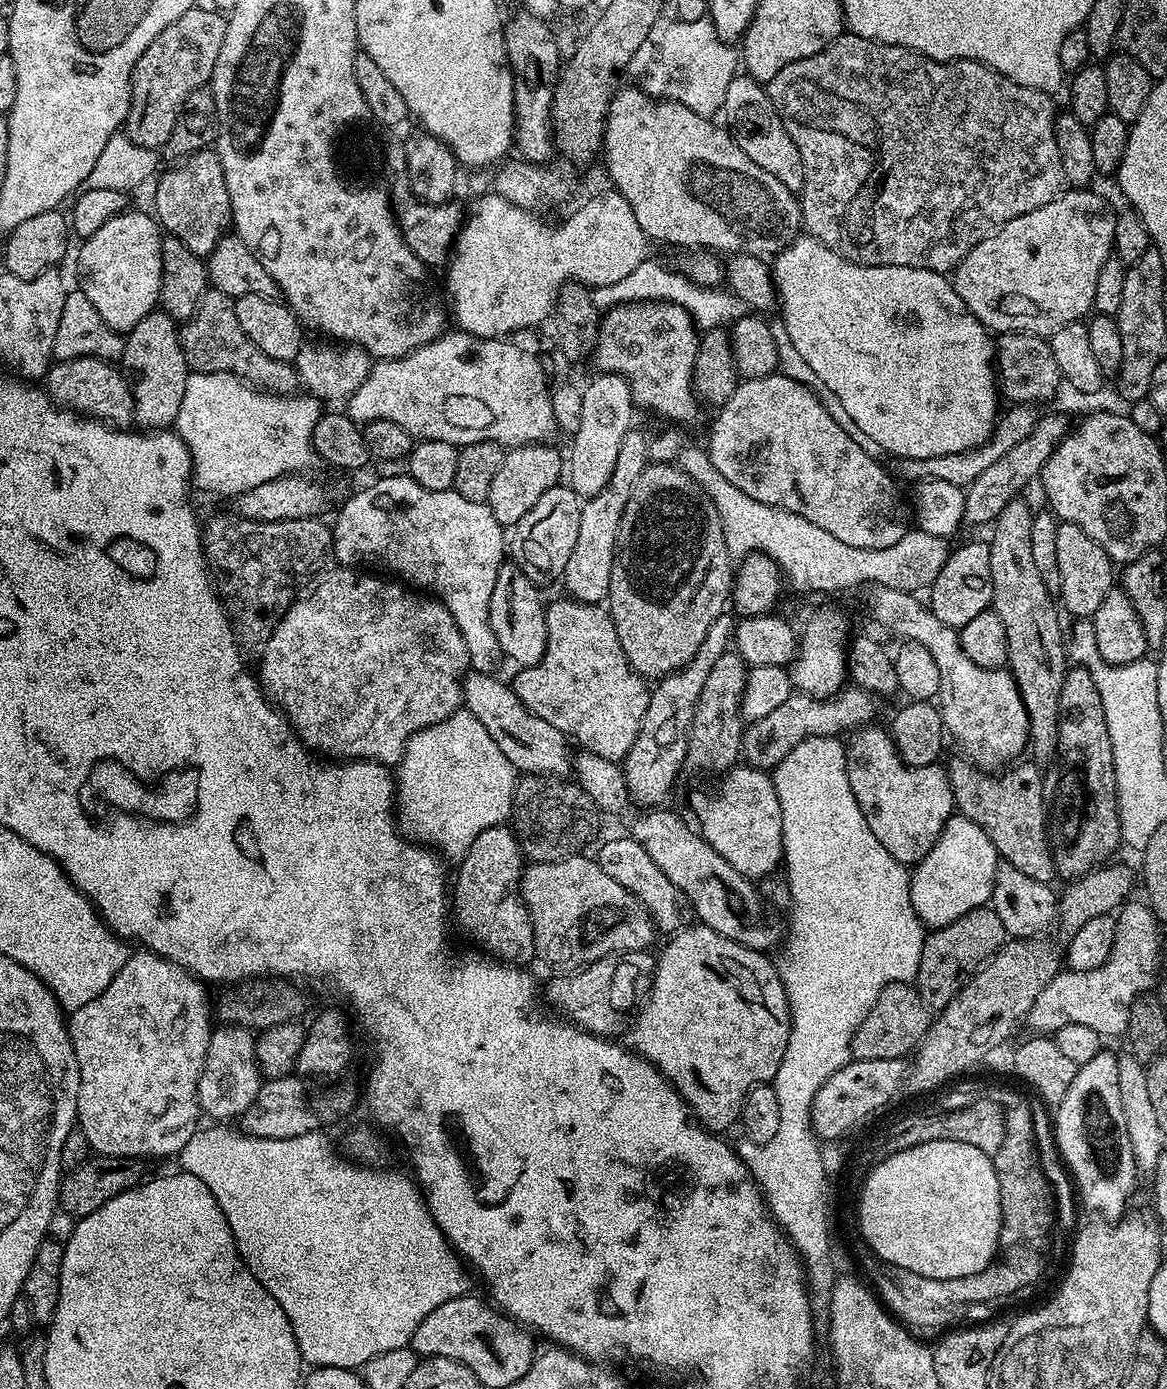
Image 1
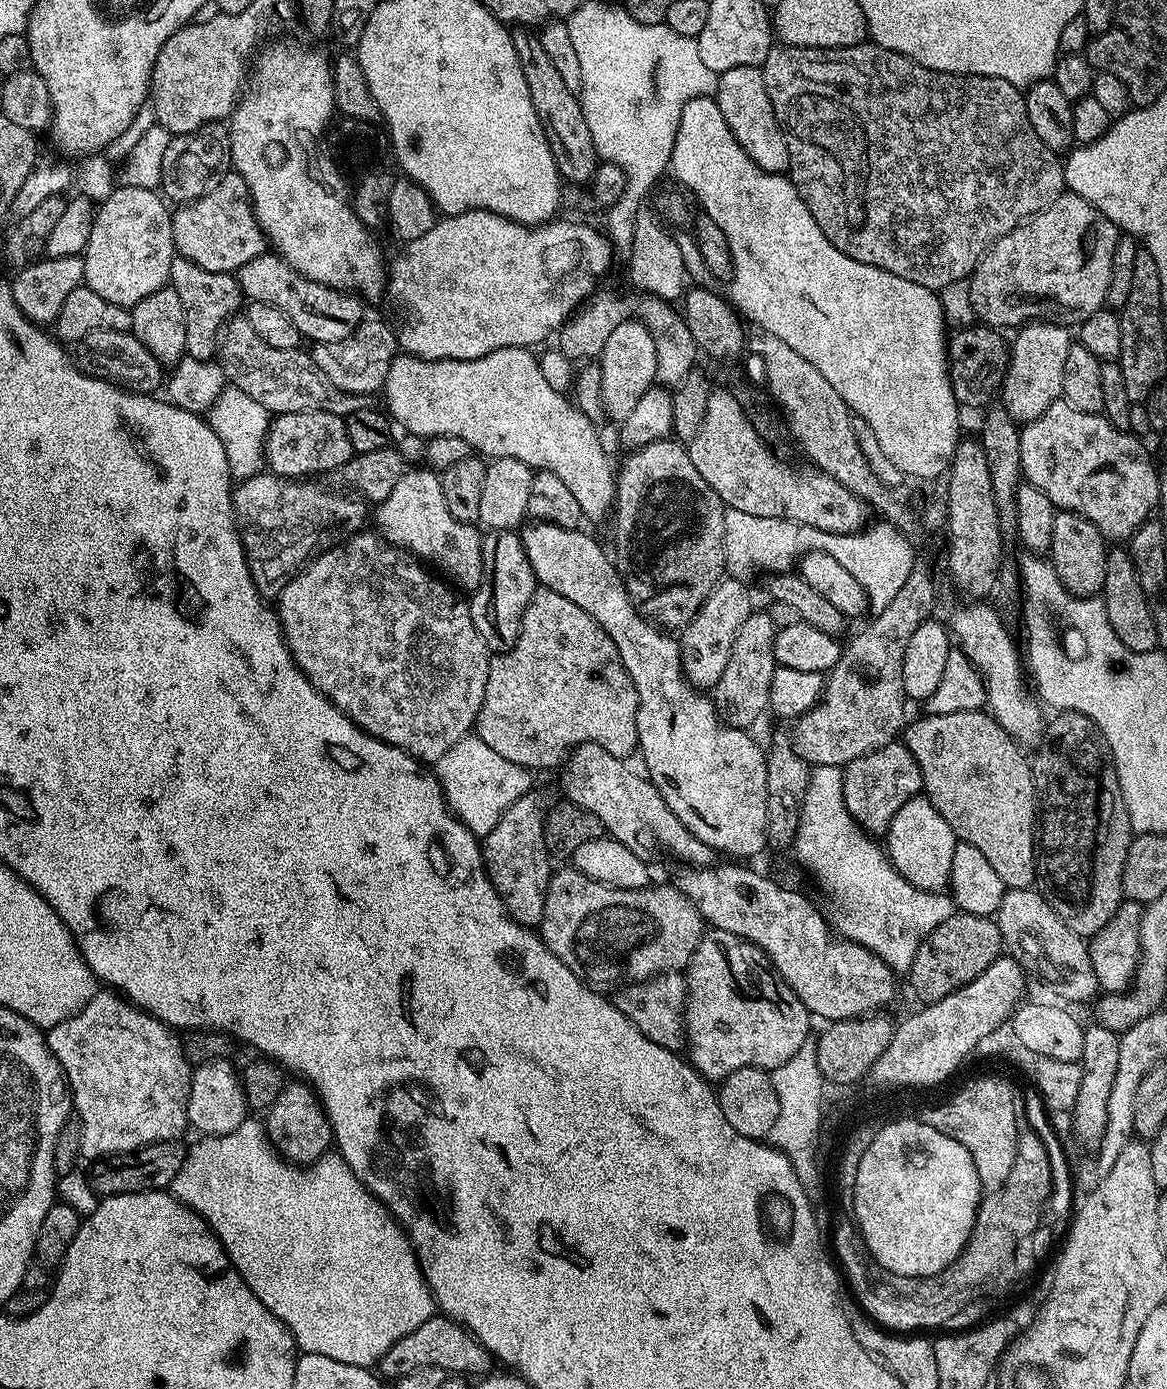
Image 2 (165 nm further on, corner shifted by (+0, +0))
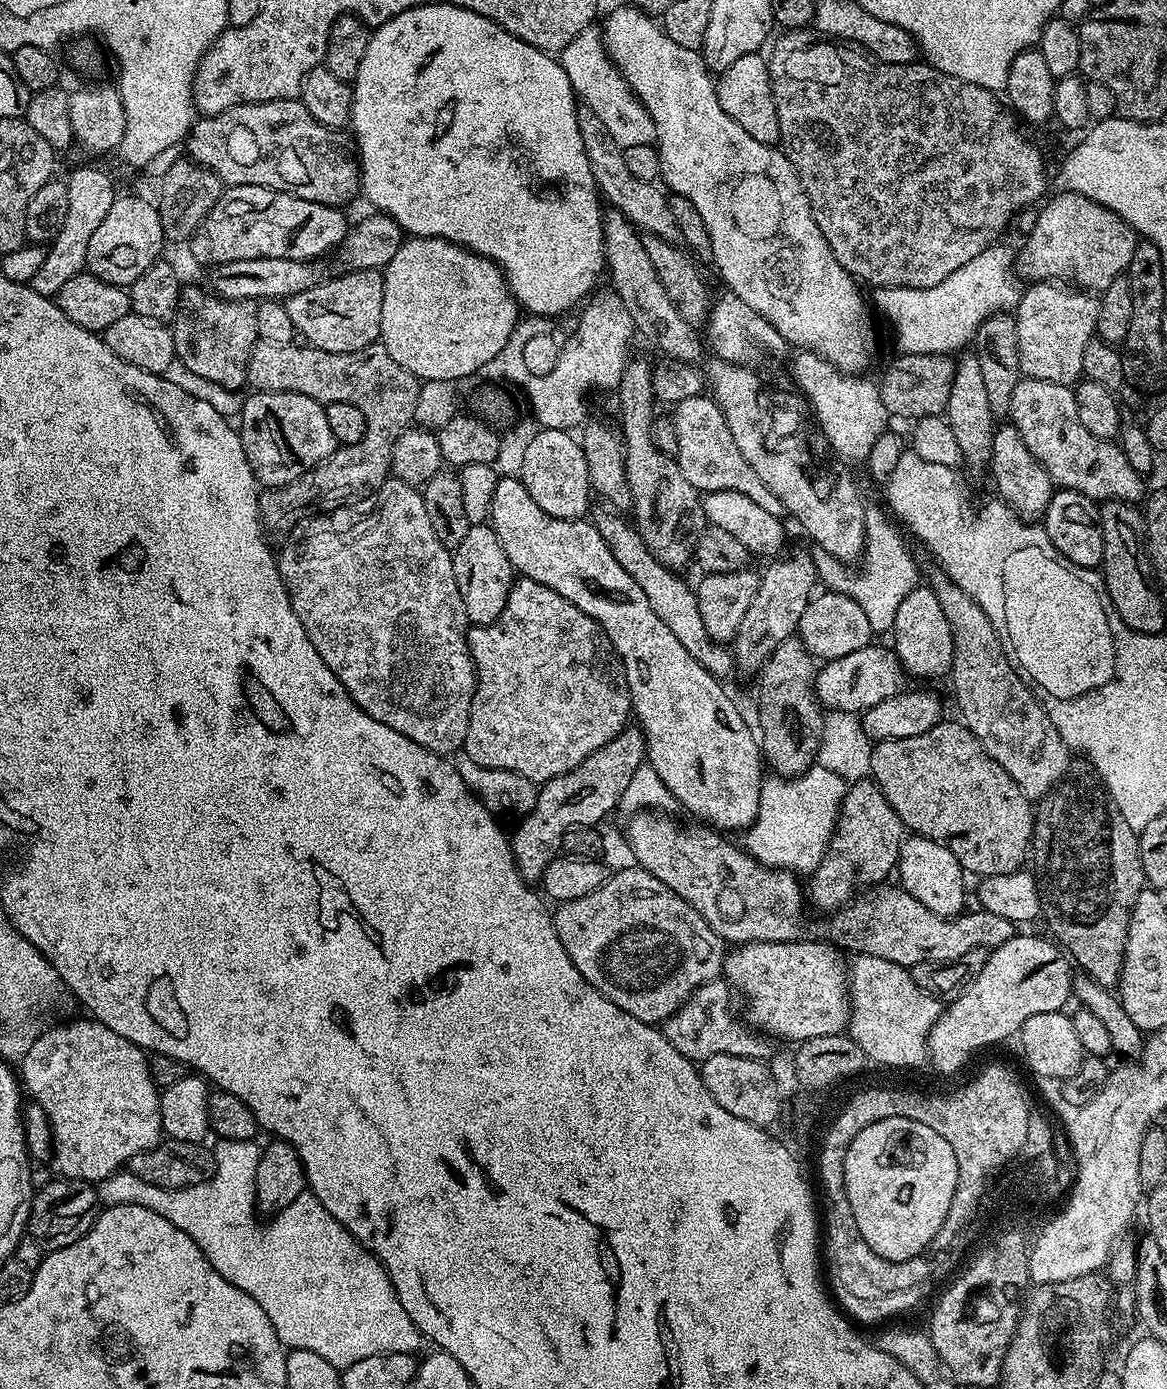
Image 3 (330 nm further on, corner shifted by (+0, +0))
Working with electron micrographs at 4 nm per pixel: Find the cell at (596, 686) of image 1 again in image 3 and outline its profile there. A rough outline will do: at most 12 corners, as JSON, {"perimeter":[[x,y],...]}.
{"perimeter":[[517,579],[462,752],[539,786],[629,727],[600,623]]}

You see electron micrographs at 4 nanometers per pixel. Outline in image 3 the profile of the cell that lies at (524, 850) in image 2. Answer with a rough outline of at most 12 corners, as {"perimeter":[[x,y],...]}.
{"perimeter":[[629,726],[574,770],[539,785],[512,857],[539,882],[573,826],[617,811],[645,760]]}

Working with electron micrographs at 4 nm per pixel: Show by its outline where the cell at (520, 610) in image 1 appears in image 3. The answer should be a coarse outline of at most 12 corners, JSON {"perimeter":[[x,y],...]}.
{"perimeter":[[471,525],[452,552],[469,625],[498,620],[514,569],[498,534]]}

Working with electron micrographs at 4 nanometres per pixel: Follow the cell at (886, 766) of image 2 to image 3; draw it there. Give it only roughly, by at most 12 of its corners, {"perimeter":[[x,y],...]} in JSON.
{"perimeter":[[871,779],[844,793],[809,901],[839,911],[897,869],[904,827]]}

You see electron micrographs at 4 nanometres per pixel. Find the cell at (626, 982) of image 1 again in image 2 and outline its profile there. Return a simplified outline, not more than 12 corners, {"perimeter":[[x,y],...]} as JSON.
{"perimeter":[[683,971],[628,982],[616,1008],[658,1046],[685,1047]]}

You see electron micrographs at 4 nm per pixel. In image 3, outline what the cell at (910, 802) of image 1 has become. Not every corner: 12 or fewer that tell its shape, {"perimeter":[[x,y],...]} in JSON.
{"perimeter":[[909,835],[899,887],[939,916],[965,911],[966,873],[945,844]]}

